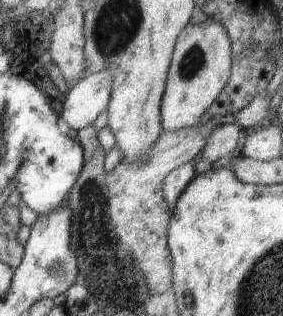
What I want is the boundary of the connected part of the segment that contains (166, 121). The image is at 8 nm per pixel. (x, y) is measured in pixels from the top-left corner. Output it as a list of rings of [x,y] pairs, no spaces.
[[[213,19],[191,24],[181,30],[173,50],[166,88],[160,106],[163,129],[175,132],[197,126],[201,117],[217,100],[232,76],[234,54],[225,28]]]

